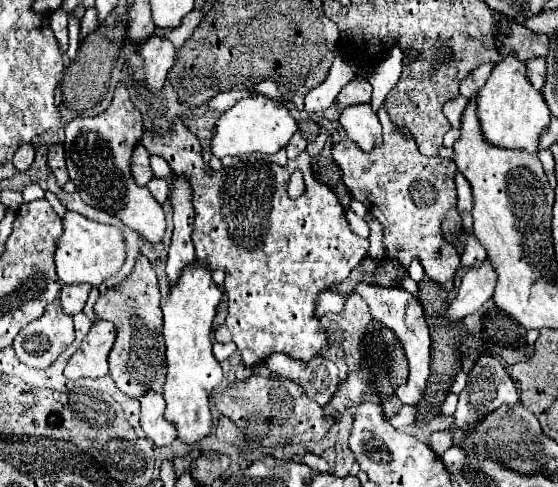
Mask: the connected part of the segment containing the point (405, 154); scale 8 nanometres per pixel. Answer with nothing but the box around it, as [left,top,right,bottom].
[333,105,461,289]

